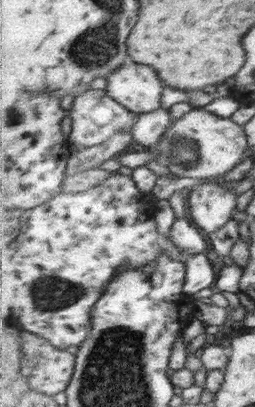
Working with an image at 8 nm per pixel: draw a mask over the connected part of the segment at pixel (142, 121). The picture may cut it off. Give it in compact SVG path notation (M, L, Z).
M160 107L154 112L138 114L134 130L132 130L135 147L148 149L150 145L160 143L160 137L164 135L170 124L169 108Z

